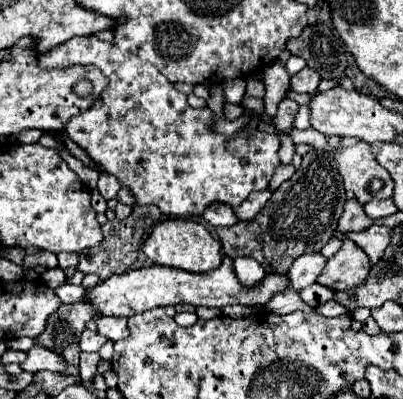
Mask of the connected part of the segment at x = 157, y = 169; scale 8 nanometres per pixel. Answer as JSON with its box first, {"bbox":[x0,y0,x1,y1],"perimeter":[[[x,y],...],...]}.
{"bbox":[37,36,281,216],"perimeter":[[[97,36],[71,38],[69,42],[63,42],[61,46],[55,46],[45,54],[39,54],[37,64],[41,64],[43,68],[71,68],[93,64],[109,78],[109,86],[103,90],[97,102],[93,102],[93,106],[83,114],[71,118],[65,126],[65,132],[75,144],[85,150],[99,172],[115,176],[119,184],[131,192],[135,206],[151,204],[167,216],[199,216],[205,206],[213,202],[237,206],[253,190],[265,190],[275,168],[281,164],[277,156],[281,140],[277,138],[277,134],[267,134],[261,130],[255,130],[253,136],[243,136],[241,130],[233,136],[219,134],[211,128],[215,114],[207,106],[201,110],[191,108],[185,94],[175,90],[173,84],[163,74],[159,74],[151,62],[143,62],[129,52],[119,52],[117,46],[103,42]]]}

